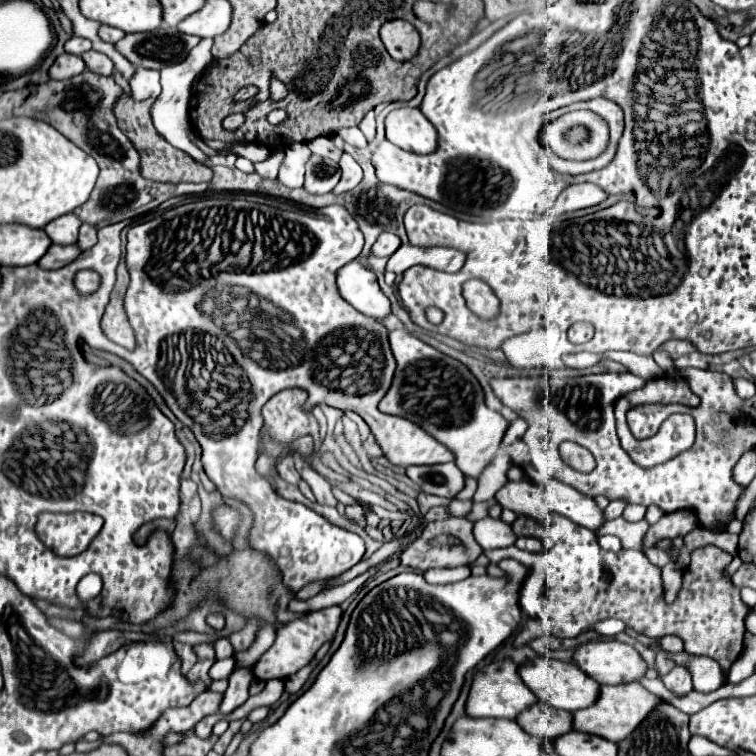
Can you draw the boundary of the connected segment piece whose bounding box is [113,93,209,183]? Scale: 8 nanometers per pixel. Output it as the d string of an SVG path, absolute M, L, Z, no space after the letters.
M123 93L115 105L113 105L113 115L117 119L119 129L127 135L127 139L133 143L133 147L139 153L141 159L141 175L151 181L163 181L163 183L203 183L209 181L209 167L195 163L187 153L171 147L169 143L161 143L161 135L155 131L153 121L151 121L151 105L155 99L145 99L145 101L135 101L131 95Z

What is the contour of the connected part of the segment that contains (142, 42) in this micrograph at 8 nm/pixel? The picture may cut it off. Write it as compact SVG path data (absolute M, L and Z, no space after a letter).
M159 27L149 33L127 33L115 43L115 49L135 67L161 69L181 63L199 41L199 37L185 35L173 27Z

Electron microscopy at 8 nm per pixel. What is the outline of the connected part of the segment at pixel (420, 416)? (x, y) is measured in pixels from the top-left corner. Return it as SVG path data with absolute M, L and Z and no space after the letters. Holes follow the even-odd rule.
M391 331L389 343L397 369L379 409L387 415L409 419L427 433L433 433L439 443L455 453L455 465L463 475L479 477L493 459L509 423L485 405L483 391L465 365L435 351L409 331ZM433 427L441 431L433 431Z

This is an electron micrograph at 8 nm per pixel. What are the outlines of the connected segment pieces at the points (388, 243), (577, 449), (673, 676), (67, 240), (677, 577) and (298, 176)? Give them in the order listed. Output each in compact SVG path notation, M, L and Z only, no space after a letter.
M381 233L381 237L373 243L371 253L377 255L377 257L391 257L397 251L399 245L401 245L401 239L397 235L393 235L393 233Z
M571 441L561 443L561 459L575 471L593 471L595 465L593 455L585 447Z
M677 665L671 673L667 673L663 677L663 683L665 683L665 687L669 691L673 691L677 695L685 695L685 693L689 693L693 689L693 685L691 685L691 673L683 665Z
M69 213L69 215L61 215L59 219L47 223L43 229L53 243L73 245L73 243L77 243L79 227L81 227L81 221L77 221L77 217L73 213Z
M667 563L663 569L663 585L665 585L665 601L673 603L677 597L677 591L681 587L681 569L675 563Z
M293 143L285 147L285 159L281 161L277 181L289 189L301 187L305 175L305 161L309 159L309 155L311 151L305 143Z

